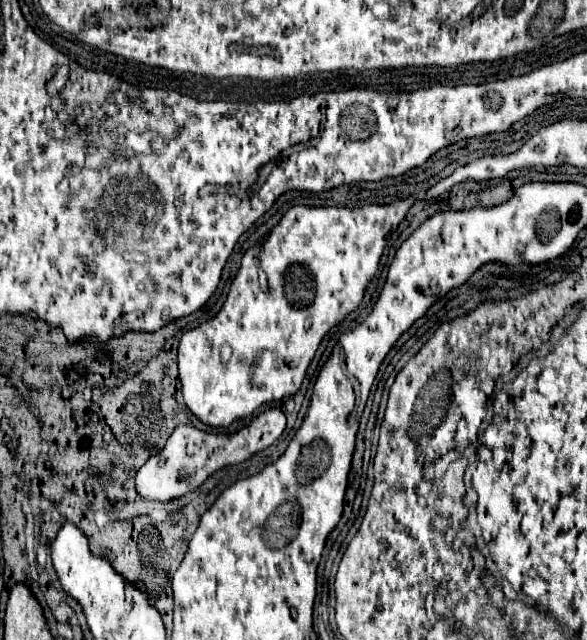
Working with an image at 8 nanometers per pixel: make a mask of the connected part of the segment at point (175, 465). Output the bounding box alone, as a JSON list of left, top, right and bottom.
[135,409,285,501]

